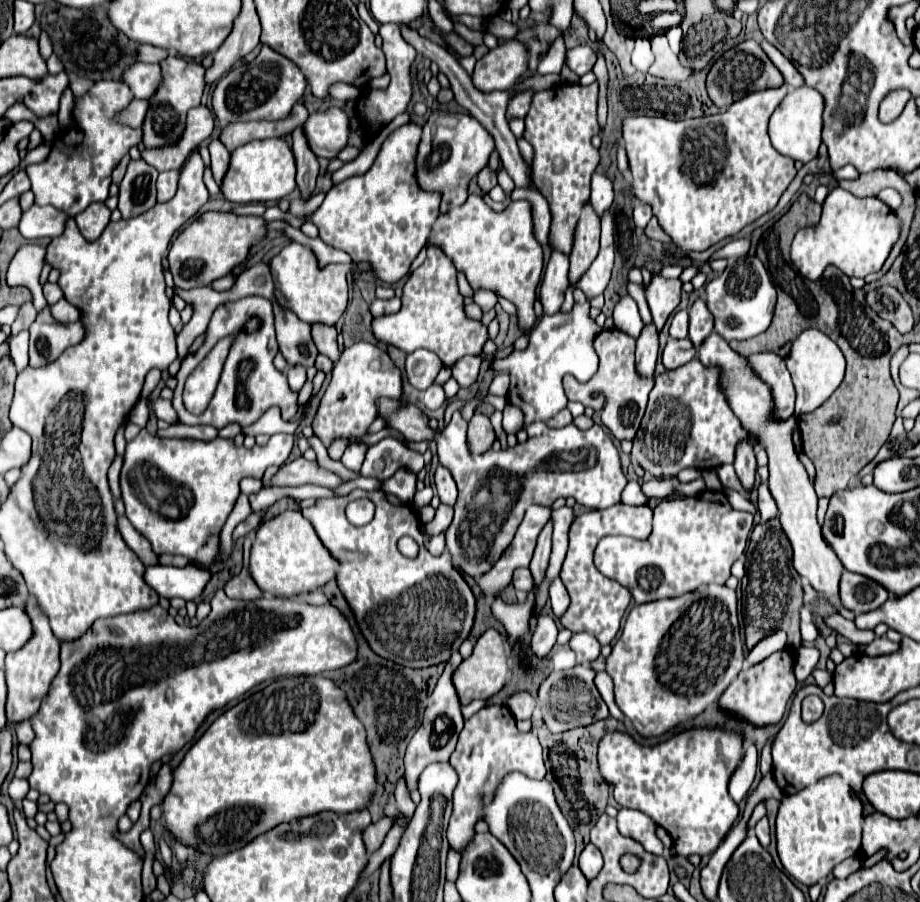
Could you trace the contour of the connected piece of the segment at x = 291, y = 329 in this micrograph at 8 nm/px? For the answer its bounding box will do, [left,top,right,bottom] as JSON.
[274,304,318,368]

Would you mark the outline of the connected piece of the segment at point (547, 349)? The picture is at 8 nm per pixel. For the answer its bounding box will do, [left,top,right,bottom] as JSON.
[492,304,602,430]

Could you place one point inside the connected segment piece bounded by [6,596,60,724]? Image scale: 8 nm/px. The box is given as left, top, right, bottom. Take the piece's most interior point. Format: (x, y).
(29, 671)

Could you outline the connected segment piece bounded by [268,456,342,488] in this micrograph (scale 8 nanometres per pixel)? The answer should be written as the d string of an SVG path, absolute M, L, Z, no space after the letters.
M300 456L292 462L282 464L278 472L272 476L272 480L268 482L268 486L300 486L306 482L326 488L336 488L338 484L342 484L342 480L336 474L322 470L316 462L308 462L306 458Z

